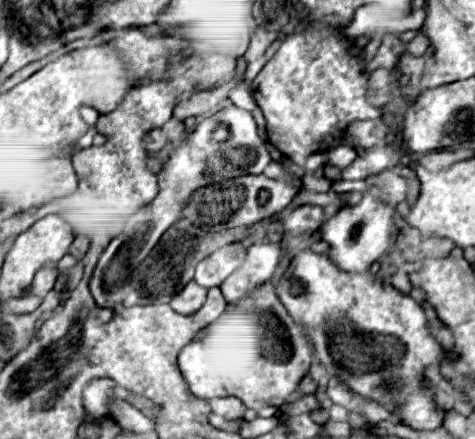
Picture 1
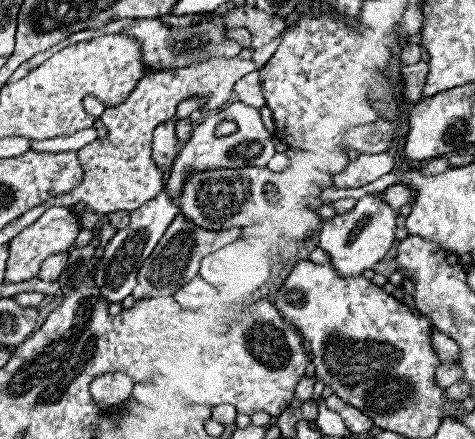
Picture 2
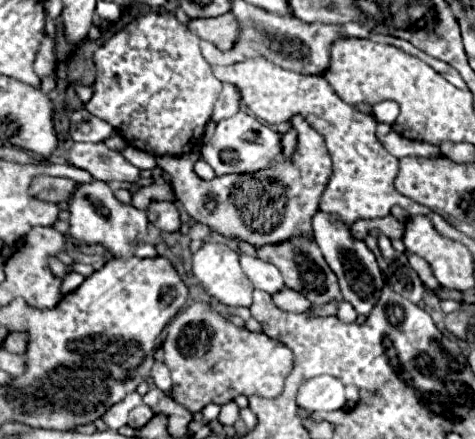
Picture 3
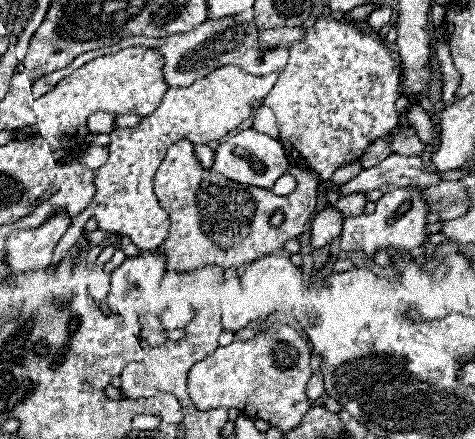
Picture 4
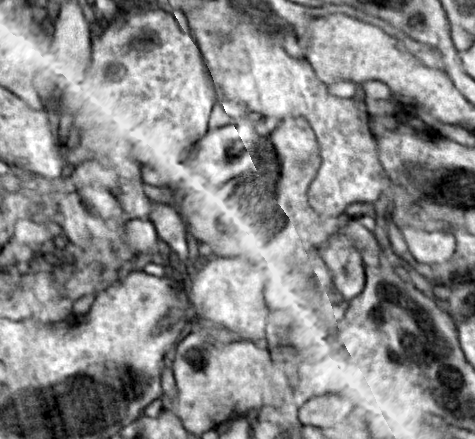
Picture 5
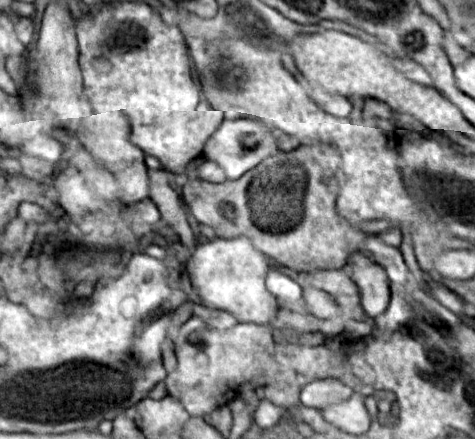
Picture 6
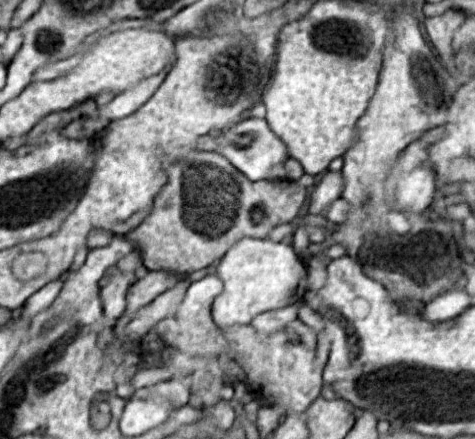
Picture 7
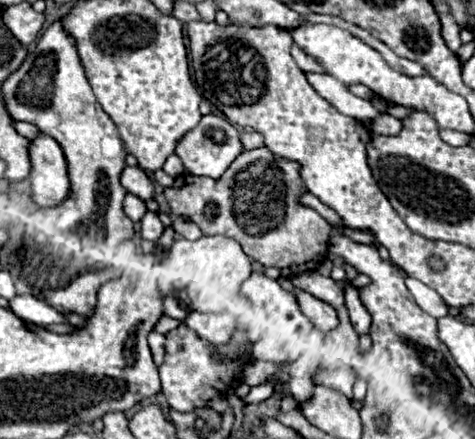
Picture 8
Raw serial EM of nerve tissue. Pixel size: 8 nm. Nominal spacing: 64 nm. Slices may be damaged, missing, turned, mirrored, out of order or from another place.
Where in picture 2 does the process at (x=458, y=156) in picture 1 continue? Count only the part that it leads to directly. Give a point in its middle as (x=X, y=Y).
(x=438, y=165)

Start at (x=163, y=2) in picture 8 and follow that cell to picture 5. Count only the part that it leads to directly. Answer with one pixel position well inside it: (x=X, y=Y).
(x=184, y=2)

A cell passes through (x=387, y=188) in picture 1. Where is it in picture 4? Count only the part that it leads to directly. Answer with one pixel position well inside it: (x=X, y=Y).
(x=449, y=199)

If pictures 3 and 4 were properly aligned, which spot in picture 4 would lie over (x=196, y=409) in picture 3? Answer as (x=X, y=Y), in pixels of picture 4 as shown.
(x=277, y=424)

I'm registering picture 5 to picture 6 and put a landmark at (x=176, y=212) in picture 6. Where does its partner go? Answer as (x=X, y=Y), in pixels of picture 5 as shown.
(x=174, y=230)

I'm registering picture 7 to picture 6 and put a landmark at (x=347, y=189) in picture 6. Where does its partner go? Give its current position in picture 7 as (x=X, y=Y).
(x=141, y=190)

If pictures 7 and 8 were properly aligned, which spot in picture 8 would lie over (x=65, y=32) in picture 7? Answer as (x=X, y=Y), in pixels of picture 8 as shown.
(x=401, y=28)

